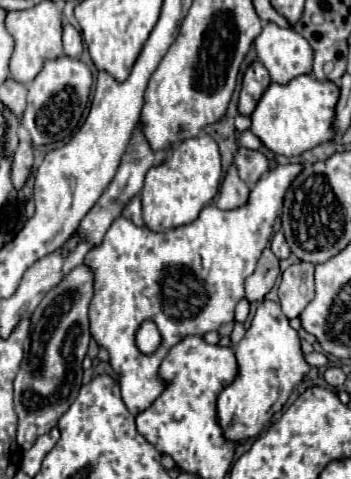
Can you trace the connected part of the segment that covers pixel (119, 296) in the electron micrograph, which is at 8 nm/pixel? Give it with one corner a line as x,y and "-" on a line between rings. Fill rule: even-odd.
277,165
251,189
245,207
221,211
215,205
207,205
193,223
171,229
169,233
153,233
147,227
133,225
125,217
117,217
107,229
103,241
89,249
85,263
95,273
95,297
89,307
91,335
99,347
109,351
109,363
119,375
121,397
133,415
147,409
163,393
165,381
159,377
159,365
175,343
187,335
203,337
205,333
217,331
221,325
233,321
233,309
245,297
243,283
253,273
261,251
271,239
283,195
299,171
301,165
-
143,321
153,321
161,333
161,345
151,355
145,355
135,347
135,333

